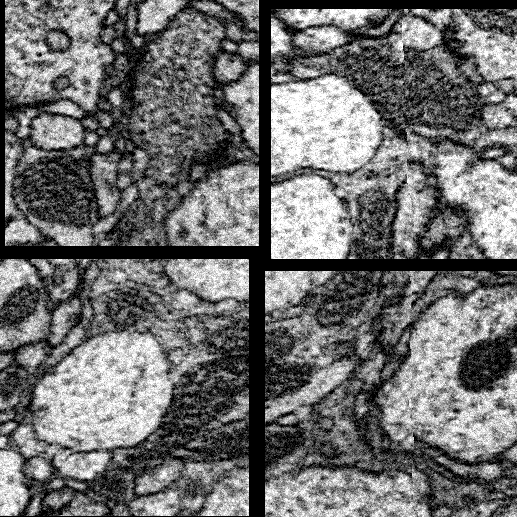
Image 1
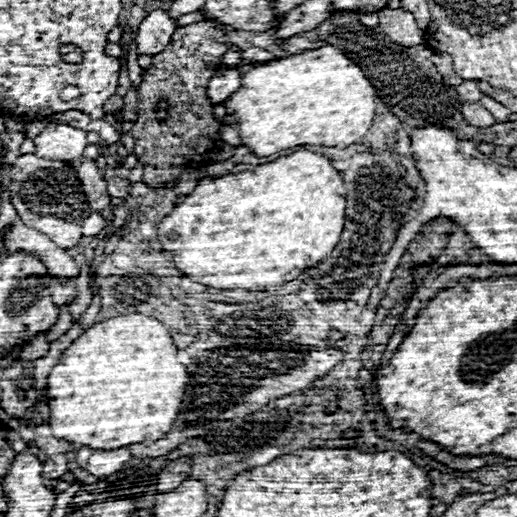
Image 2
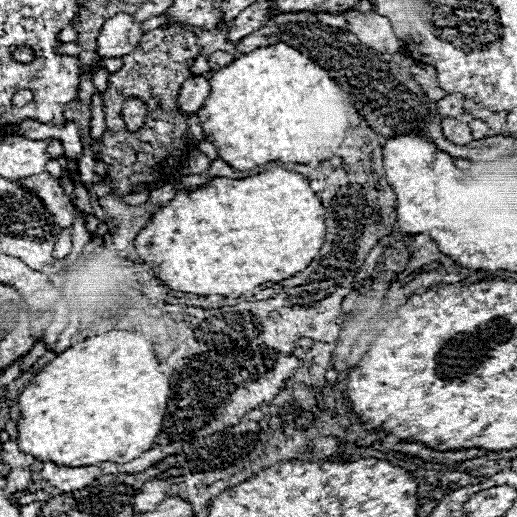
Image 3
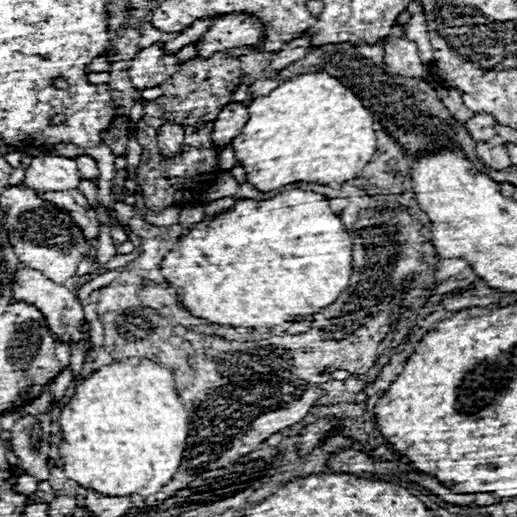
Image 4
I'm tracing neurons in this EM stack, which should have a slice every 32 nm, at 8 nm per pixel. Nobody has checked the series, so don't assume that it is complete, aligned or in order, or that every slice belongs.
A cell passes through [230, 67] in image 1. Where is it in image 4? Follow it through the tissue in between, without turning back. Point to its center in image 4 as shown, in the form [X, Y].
[229, 124]

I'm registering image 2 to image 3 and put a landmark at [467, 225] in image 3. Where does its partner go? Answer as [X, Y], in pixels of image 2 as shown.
[500, 214]

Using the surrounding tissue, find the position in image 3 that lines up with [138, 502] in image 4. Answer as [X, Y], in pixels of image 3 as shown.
[111, 470]

